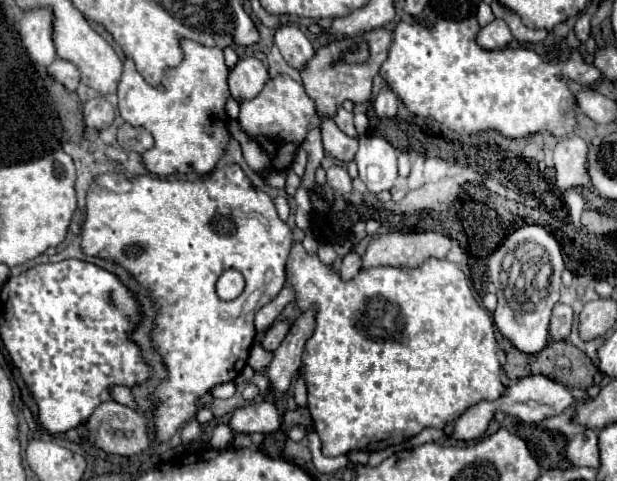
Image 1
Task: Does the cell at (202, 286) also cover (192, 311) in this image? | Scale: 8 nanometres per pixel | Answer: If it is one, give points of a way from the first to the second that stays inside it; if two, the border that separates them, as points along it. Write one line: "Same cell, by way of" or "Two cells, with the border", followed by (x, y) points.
Same cell, by way of (195, 290)

